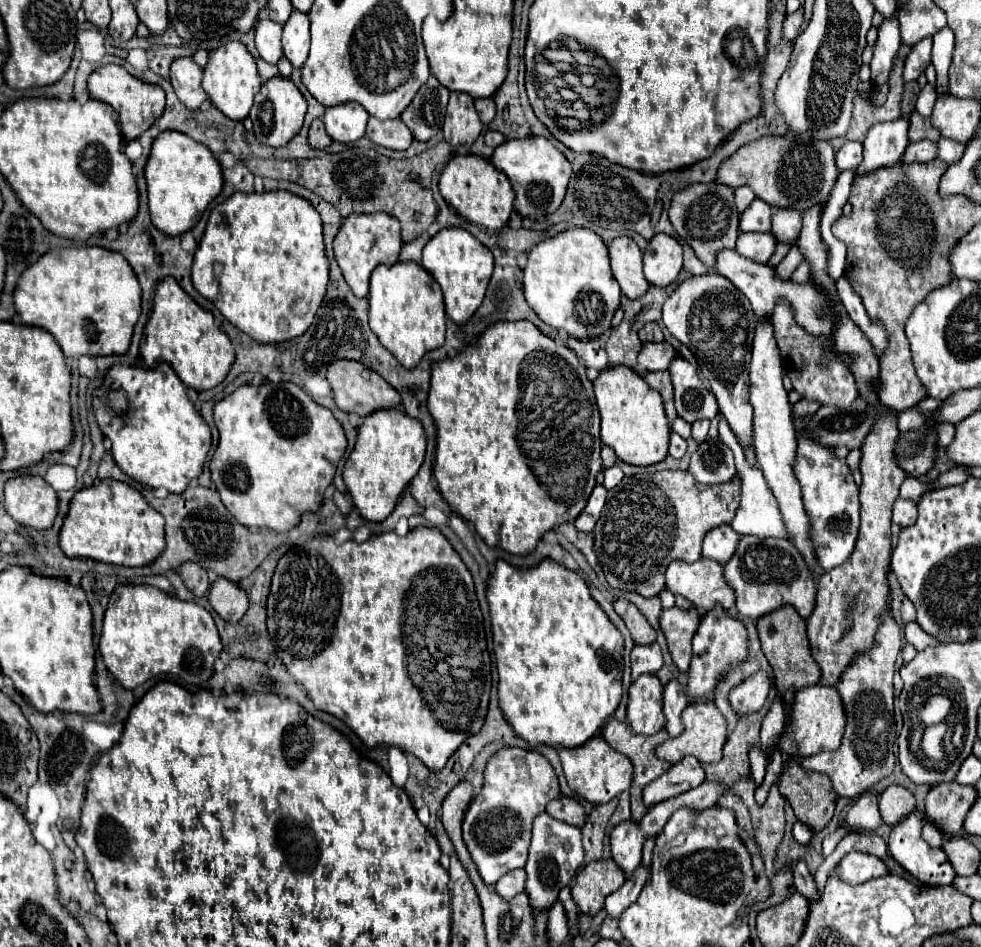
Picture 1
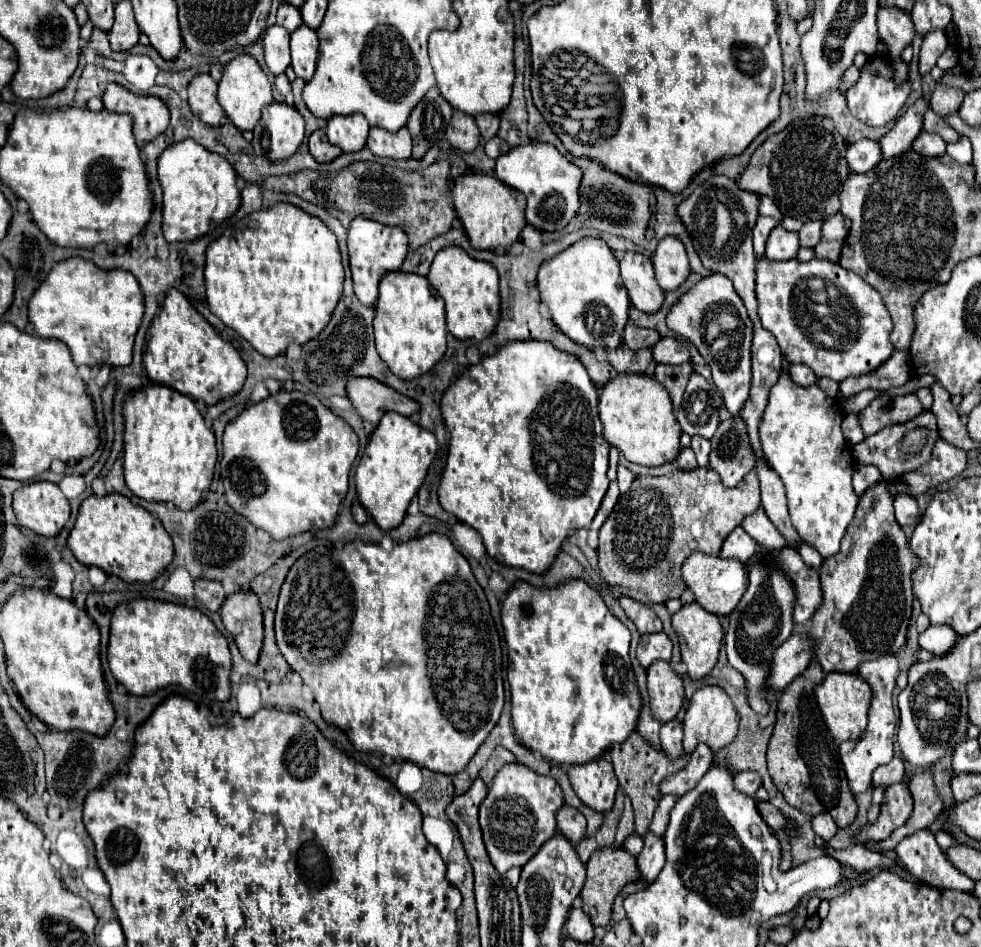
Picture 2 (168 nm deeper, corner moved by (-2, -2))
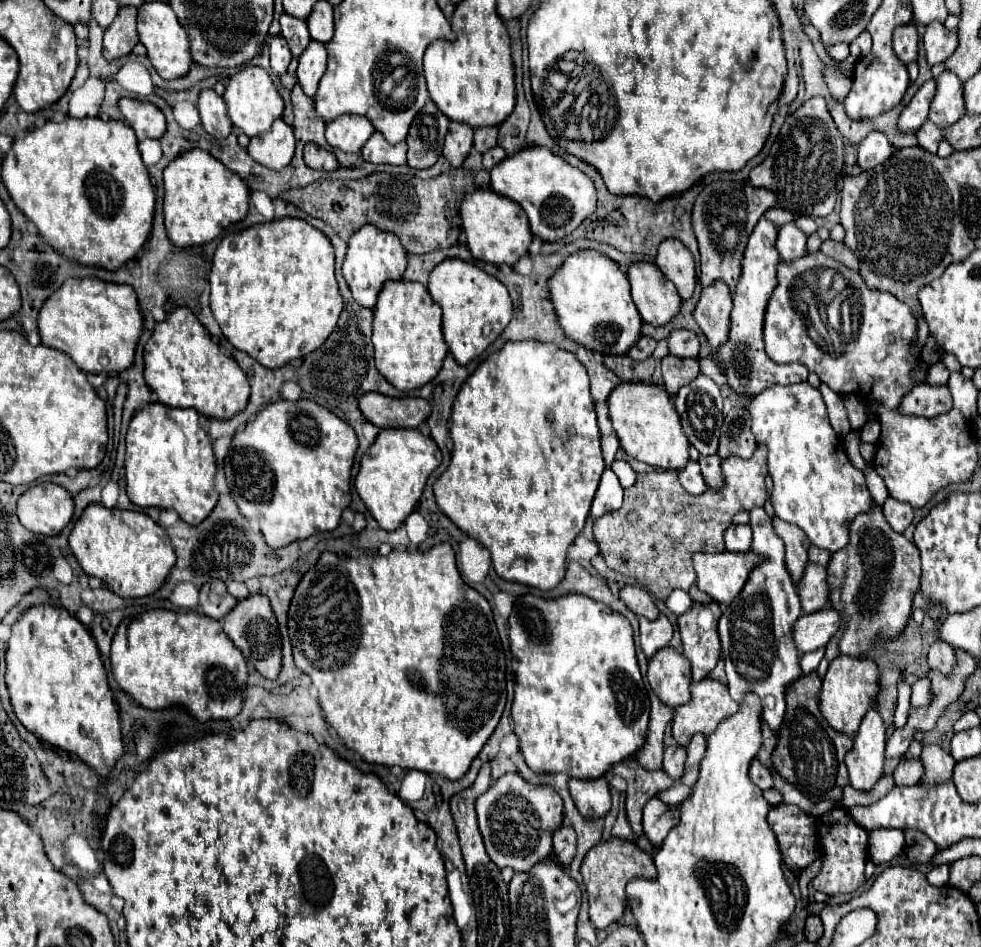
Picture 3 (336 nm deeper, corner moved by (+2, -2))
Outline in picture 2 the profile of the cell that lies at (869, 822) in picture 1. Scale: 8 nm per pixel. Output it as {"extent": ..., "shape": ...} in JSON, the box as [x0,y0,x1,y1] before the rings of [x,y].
{"extent":[872,756,906,788],"shape":[[[894,756],[894,760],[890,760],[888,764],[882,764],[876,772],[874,772],[874,782],[872,788],[876,788],[878,784],[890,786],[894,782],[902,782],[902,774],[906,770],[906,764],[900,756]]]}

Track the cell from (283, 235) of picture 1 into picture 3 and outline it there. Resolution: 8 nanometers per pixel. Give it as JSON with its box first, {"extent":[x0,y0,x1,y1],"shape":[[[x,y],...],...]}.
{"extent":[210,218,344,368],"shape":[[[298,218],[260,222],[224,236],[212,258],[210,308],[230,344],[266,368],[278,368],[310,354],[330,336],[344,308],[334,276],[334,250],[328,236]]]}

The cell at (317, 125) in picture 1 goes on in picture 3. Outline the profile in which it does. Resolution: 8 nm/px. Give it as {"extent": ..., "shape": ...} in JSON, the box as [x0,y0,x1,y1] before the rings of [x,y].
{"extent":[304,142,338,170],"shape":[[[308,142],[304,146],[304,162],[312,170],[336,170],[338,168],[336,156],[330,150],[326,150],[314,142]]]}

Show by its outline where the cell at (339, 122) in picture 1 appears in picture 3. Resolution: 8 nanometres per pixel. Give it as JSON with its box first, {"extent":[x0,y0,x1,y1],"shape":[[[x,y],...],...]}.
{"extent":[326,114,374,152],"shape":[[[356,114],[340,116],[340,120],[326,124],[328,144],[344,152],[358,152],[372,136],[372,132],[374,132],[372,124],[364,116],[356,116]]]}

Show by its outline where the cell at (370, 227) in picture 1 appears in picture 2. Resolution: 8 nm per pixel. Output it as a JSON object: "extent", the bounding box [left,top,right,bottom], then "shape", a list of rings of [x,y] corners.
{"extent":[348,218,408,306],"shape":[[[364,218],[352,220],[348,230],[348,256],[350,256],[354,292],[364,306],[374,306],[378,298],[378,282],[382,280],[384,274],[400,270],[406,254],[408,254],[408,238],[404,230]]]}

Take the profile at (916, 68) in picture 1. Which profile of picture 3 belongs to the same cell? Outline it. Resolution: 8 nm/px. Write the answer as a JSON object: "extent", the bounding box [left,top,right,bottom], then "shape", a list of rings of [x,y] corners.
{"extent":[922,22,958,66],"shape":[[[932,22],[926,26],[922,42],[924,42],[924,52],[926,52],[926,62],[928,66],[934,66],[934,64],[944,62],[956,50],[958,34],[946,30],[944,24],[940,22]]]}

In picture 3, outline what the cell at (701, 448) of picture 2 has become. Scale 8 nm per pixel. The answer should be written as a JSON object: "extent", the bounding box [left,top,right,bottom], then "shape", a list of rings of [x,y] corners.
{"extent":[698,454,722,490],"shape":[[[714,454],[714,456],[700,456],[698,464],[700,464],[700,470],[702,470],[702,476],[706,480],[706,484],[714,490],[718,490],[722,486],[722,472],[720,472],[720,458]]]}

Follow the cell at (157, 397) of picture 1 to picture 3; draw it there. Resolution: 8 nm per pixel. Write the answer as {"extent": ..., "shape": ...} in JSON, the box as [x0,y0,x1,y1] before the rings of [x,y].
{"extent":[126,402,218,524],"shape":[[[150,402],[140,408],[126,434],[126,494],[132,504],[140,508],[156,506],[156,508],[172,508],[178,516],[188,524],[198,524],[212,512],[218,502],[218,494],[214,490],[214,474],[216,460],[212,452],[212,442],[208,434],[198,424],[198,412],[194,408],[168,408],[158,402]]]}

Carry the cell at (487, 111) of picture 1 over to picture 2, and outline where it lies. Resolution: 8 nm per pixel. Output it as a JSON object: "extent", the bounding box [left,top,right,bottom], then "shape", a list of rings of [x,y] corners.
{"extent":[476,114,500,140],"shape":[[[480,114],[480,116],[476,116],[476,124],[478,124],[484,140],[490,140],[492,136],[496,136],[496,132],[500,128],[500,118],[496,114]]]}

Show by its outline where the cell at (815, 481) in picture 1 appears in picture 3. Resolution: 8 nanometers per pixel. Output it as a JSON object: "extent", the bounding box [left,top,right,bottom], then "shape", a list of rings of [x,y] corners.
{"extent":[748,382,872,554],"shape":[[[808,382],[800,384],[772,384],[770,388],[762,390],[748,408],[752,416],[752,434],[756,444],[768,448],[768,472],[774,480],[772,490],[772,504],[774,512],[790,524],[796,524],[804,530],[808,540],[828,550],[830,554],[842,550],[848,544],[848,526],[858,512],[866,512],[872,504],[872,496],[866,488],[864,474],[856,470],[844,452],[842,438],[834,432],[826,404],[818,388],[810,386]]]}

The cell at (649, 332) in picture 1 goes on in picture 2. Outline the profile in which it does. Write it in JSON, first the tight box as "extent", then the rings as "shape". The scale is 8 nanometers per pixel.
{"extent":[624,324,652,350],"shape":[[[628,324],[624,332],[624,344],[632,350],[652,348],[652,328],[638,328],[634,324]]]}

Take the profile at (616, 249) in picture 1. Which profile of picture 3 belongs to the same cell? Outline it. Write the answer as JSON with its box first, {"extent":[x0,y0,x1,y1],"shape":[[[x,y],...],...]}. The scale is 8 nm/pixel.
{"extent":[626,262,682,326],"shape":[[[634,262],[626,274],[632,284],[632,300],[644,322],[662,326],[678,314],[682,300],[652,262]]]}

